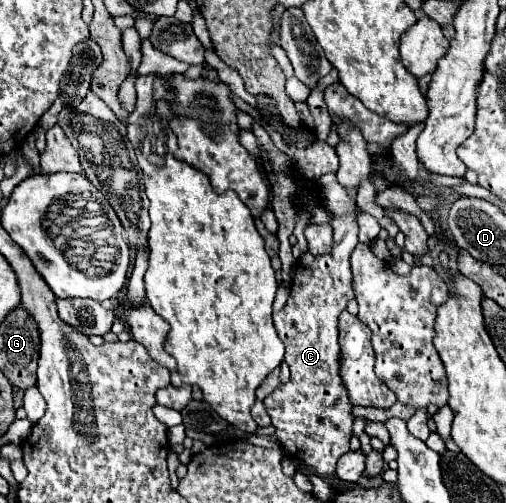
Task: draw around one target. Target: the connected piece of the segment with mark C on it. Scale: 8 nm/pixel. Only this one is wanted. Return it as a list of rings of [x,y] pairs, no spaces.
[[[330,213],[330,225],[334,229],[332,251],[310,257],[312,261],[308,261],[308,253],[296,259],[290,297],[286,305],[272,315],[274,327],[286,345],[284,361],[290,367],[290,381],[278,385],[264,399],[282,449],[292,459],[316,469],[320,475],[334,475],[336,461],[348,453],[354,423],[354,417],[350,415],[352,405],[338,373],[338,315],[354,297],[350,287],[350,253],[358,243],[356,213]]]

